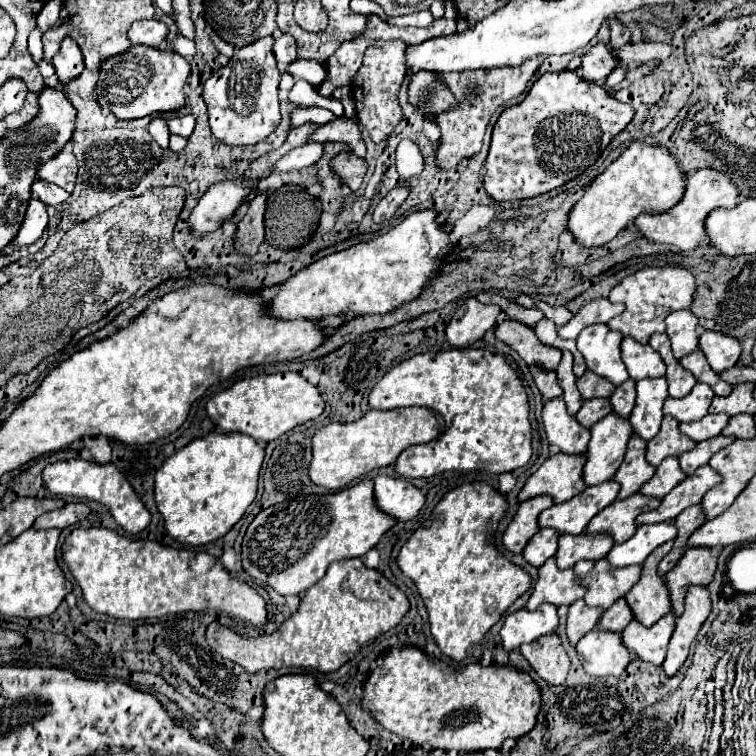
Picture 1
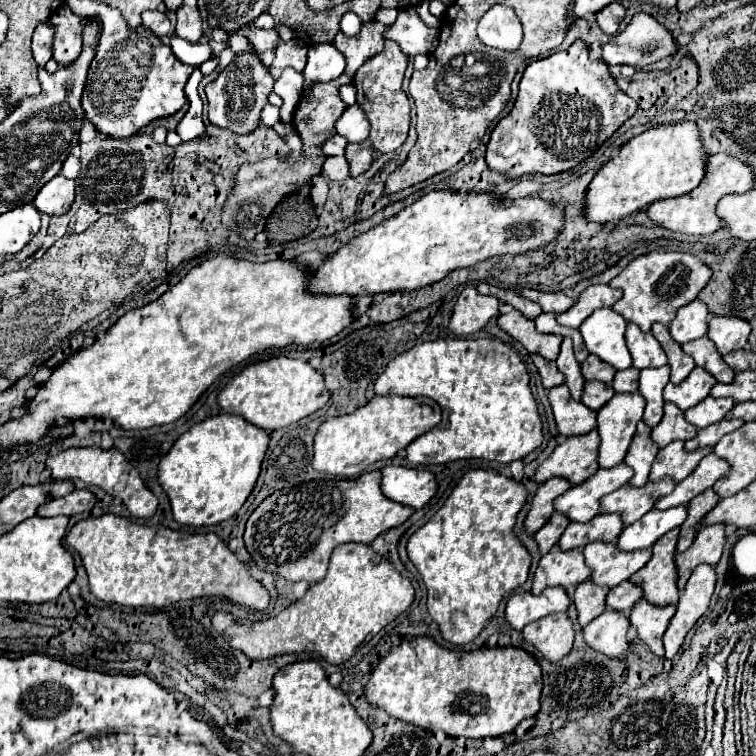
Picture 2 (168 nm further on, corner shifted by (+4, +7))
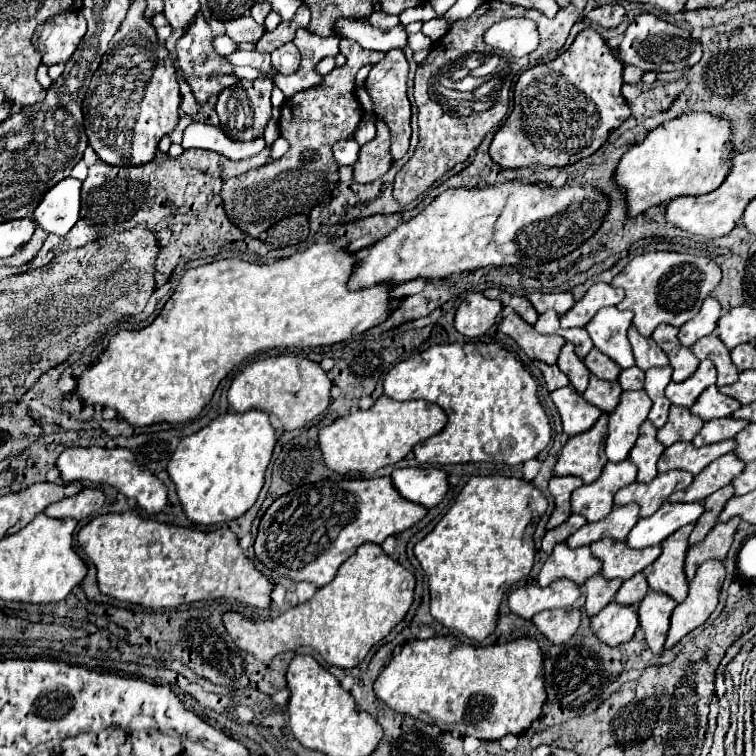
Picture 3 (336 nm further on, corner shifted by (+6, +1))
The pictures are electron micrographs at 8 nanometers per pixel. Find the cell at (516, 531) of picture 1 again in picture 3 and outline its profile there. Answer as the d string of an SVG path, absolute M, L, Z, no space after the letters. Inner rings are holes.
M552 476L550 478L550 494L554 496L556 502L556 510L552 512L550 520L548 520L548 530L560 526L562 522L568 520L568 516L572 514L572 506L570 506L570 496L576 488L580 488L584 482L578 476Z

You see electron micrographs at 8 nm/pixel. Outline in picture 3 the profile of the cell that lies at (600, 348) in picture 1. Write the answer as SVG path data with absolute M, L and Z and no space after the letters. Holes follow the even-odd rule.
M602 308L588 324L586 330L594 342L594 346L608 354L620 368L630 368L634 364L632 348L626 338L626 332L632 324L634 314L630 310L618 308Z

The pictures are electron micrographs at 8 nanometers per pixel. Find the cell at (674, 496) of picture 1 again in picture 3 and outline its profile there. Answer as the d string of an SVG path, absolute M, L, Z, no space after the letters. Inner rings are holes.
M728 452L702 470L694 482L688 486L688 490L678 490L672 494L670 502L700 502L712 492L720 490L722 486L730 484L740 472L744 470L744 462L736 456L736 452Z

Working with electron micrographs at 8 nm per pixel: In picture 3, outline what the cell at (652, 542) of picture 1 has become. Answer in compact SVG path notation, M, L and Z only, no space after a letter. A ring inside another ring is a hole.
M664 502L664 506L656 510L656 514L638 520L638 524L628 534L626 544L638 550L660 544L678 528L696 522L702 516L702 512L702 502Z

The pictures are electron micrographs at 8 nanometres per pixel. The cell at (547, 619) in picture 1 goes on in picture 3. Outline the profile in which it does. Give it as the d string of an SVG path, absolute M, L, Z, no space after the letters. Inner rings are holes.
M560 578L546 588L540 588L536 584L516 588L510 594L508 604L514 614L518 614L524 620L530 620L534 614L542 610L572 606L580 594L582 592L580 586L576 586L576 582L568 582L568 578Z

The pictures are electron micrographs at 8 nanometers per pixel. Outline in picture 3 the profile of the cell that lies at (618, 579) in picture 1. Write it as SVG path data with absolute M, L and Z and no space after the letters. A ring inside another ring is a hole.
M600 538L590 544L592 554L602 560L602 574L604 578L620 578L628 580L636 572L642 572L646 566L650 566L660 554L660 546L648 546L648 550L632 550L622 540L612 538Z

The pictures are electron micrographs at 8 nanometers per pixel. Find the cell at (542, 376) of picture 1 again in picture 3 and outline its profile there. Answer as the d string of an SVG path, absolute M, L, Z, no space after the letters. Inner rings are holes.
M536 360L534 364L542 370L544 380L546 380L546 386L548 386L550 392L554 392L554 390L558 390L558 388L562 388L562 386L568 386L568 376L564 376L556 364L550 366L550 364L538 362L538 360Z

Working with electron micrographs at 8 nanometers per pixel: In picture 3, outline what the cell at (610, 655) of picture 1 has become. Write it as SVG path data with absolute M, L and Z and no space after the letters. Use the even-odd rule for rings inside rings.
M610 602L596 618L592 618L594 634L608 646L618 646L628 642L638 628L636 606L624 606L618 602Z

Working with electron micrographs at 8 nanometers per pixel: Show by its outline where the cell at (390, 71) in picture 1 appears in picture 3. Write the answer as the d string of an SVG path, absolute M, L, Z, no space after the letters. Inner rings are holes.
M390 50L386 56L372 66L368 74L366 88L374 100L374 114L376 118L384 120L392 132L392 158L400 160L406 156L410 146L410 102L406 96L406 82L408 82L408 62L402 50Z

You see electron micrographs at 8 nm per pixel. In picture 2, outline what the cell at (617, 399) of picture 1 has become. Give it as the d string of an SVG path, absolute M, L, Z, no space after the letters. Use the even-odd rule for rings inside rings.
M626 368L616 372L614 380L612 380L612 388L618 394L630 394L638 390L638 370L636 368Z

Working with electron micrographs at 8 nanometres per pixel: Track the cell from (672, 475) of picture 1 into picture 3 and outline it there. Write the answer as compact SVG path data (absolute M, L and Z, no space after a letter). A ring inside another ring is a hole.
M724 440L716 444L708 444L704 448L696 448L690 442L676 442L674 446L668 446L664 456L658 460L658 472L668 470L688 470L694 476L700 474L712 460L720 458L726 452L732 452L736 448L736 440Z

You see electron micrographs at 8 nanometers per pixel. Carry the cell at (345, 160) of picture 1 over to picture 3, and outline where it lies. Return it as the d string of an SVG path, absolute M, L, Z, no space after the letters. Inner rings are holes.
M378 120L376 126L378 126L376 138L362 146L360 158L354 164L354 180L360 184L378 180L390 170L394 162L390 154L390 130L382 120Z

